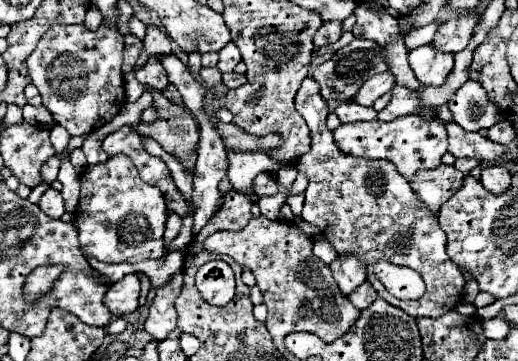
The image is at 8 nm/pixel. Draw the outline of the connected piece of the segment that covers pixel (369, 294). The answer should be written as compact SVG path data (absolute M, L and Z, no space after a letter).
M366 280L364 284L360 284L350 296L350 302L356 306L356 308L360 308L360 310L364 310L364 308L368 308L376 298L378 298L378 294L376 294L376 290L374 290L374 286Z

